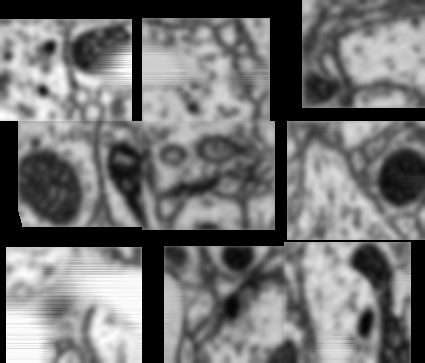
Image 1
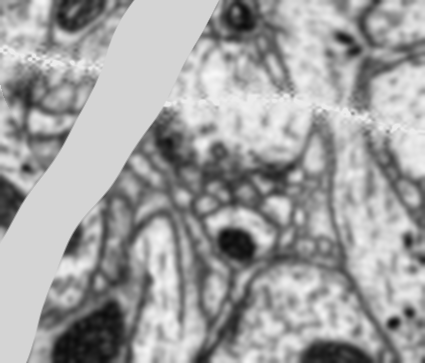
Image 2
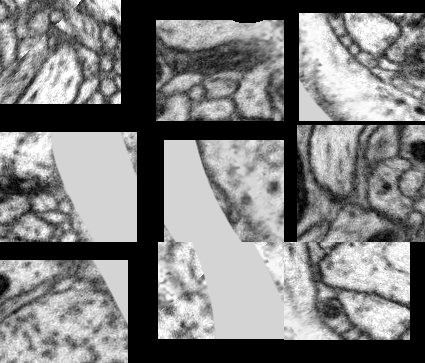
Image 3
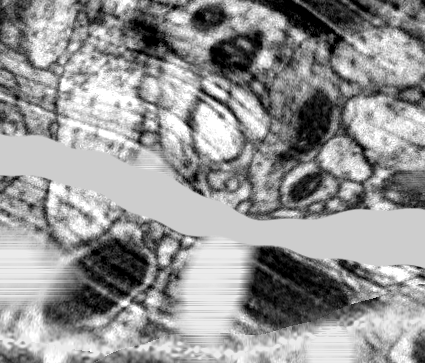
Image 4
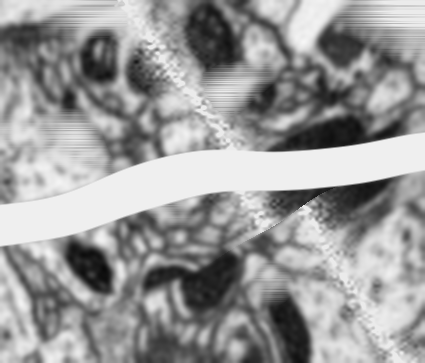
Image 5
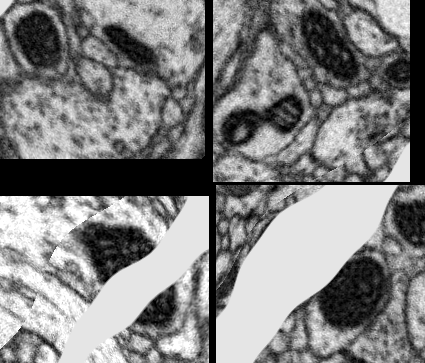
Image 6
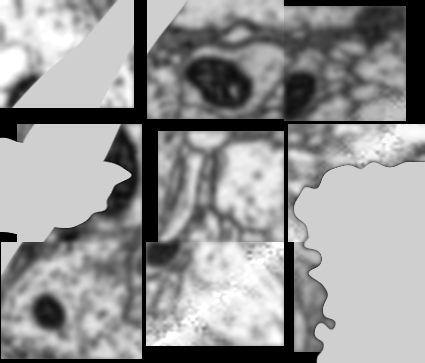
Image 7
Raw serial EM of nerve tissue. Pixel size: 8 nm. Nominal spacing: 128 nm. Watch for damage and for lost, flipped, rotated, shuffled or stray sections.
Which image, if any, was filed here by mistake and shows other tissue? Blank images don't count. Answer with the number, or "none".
none

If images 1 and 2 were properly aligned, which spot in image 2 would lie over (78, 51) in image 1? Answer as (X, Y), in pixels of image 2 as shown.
(60, 6)

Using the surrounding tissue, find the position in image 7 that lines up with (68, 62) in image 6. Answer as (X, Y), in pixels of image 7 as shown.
(130, 299)

